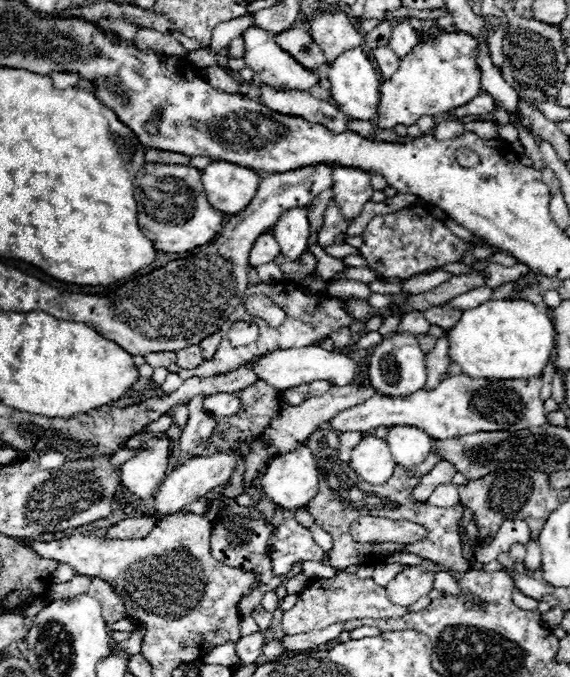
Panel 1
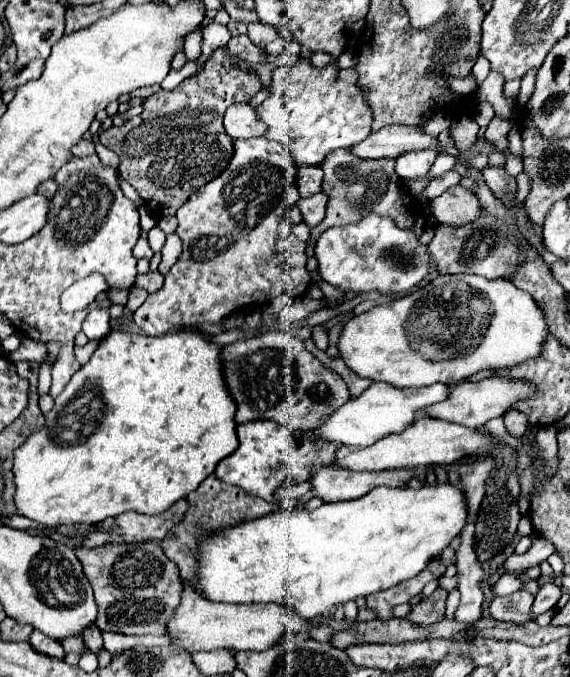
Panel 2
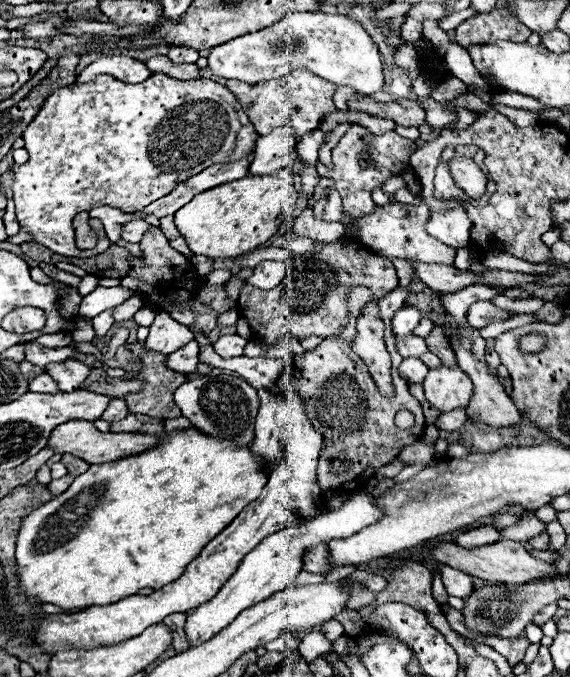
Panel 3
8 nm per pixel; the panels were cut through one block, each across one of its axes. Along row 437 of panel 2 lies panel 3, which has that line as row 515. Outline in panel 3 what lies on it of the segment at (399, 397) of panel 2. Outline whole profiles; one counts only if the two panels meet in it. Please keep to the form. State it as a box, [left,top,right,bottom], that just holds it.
[186,492,384,646]

